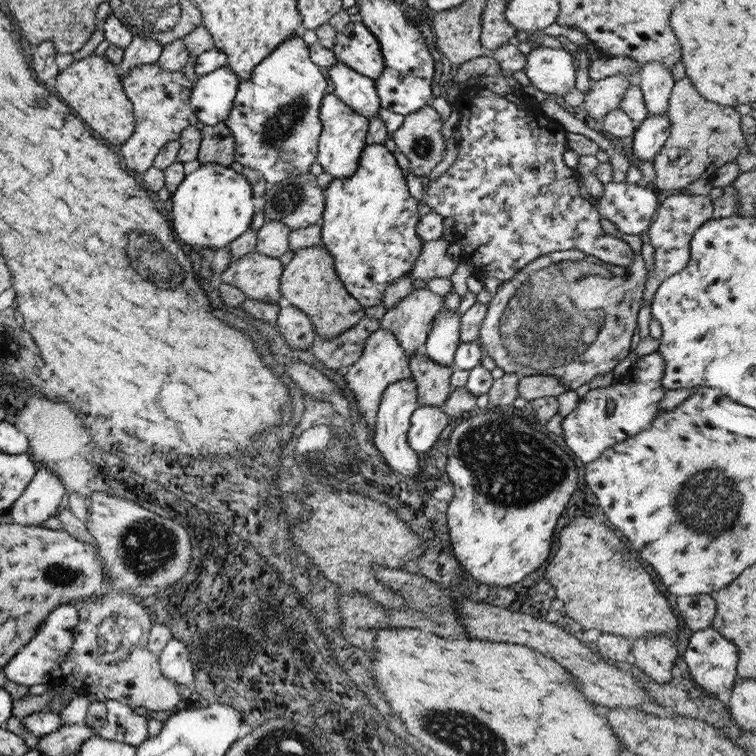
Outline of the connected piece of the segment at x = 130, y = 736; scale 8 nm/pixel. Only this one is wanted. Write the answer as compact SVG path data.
M103 700L106 706L105 726L97 730L98 737L136 747L148 736L146 718L119 701Z

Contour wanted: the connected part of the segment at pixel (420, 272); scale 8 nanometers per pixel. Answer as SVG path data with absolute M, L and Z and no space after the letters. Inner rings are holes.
M441 237L423 242L413 268L409 272L412 281L425 280L427 282L430 278L449 278L458 265L458 262L445 255L445 249L449 244L451 242L443 241Z

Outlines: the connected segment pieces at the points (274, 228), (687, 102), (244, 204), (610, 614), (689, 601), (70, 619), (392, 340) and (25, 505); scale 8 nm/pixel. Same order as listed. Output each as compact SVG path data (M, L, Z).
M265 220L256 230L257 241L254 250L271 258L285 254L290 249L288 245L289 231L290 228L282 222Z
M685 76L673 83L668 98L666 115L670 124L669 135L661 150L650 160L654 172L651 187L660 195L681 192L681 189L687 186L690 181L705 177L722 164L733 161L739 152L746 149L744 134L742 134L739 127L740 114L733 107L705 100Z
M215 163L200 164L195 171L185 175L177 185L177 188L171 193L170 198L172 202L171 214L173 214L171 226L173 226L175 238L181 244L185 242L191 248L201 252L213 250L214 248L227 248L232 240L235 240L249 228L251 217L254 214L253 202L251 202L253 196L247 179L230 167Z
M587 516L573 518L561 532L557 540L557 552L545 568L545 580L549 582L549 594L553 594L563 604L563 612L574 620L584 631L596 629L599 633L611 633L633 640L651 635L674 636L676 620L669 602L651 582L651 576L635 560L635 552L625 548L625 544L603 524L595 524Z
M708 594L683 595L676 598L675 610L691 631L707 629L716 613L716 605Z
M60 604L52 609L44 622L39 625L35 635L3 665L2 675L15 684L26 687L34 684L57 683L60 676L60 666L71 650L71 631L77 625L77 604Z
M378 327L365 339L359 358L353 364L344 368L342 374L347 390L353 394L353 398L357 402L357 412L364 416L369 426L374 427L380 396L385 387L403 377L409 377L410 370L408 358L404 355L404 350L399 346L395 335Z
M36 464L36 472L31 482L8 509L11 523L39 526L43 520L56 516L57 507L65 493L57 476L45 466Z

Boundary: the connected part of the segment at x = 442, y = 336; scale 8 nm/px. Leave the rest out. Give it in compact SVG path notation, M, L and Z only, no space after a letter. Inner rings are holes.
M443 308L432 318L425 339L425 356L440 365L451 366L452 358L460 340L458 328L460 316L456 311Z

